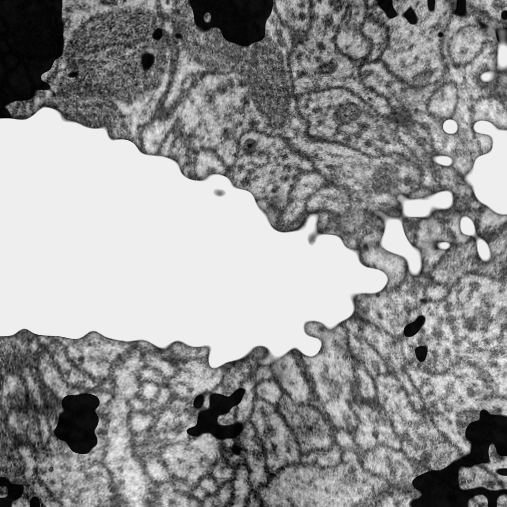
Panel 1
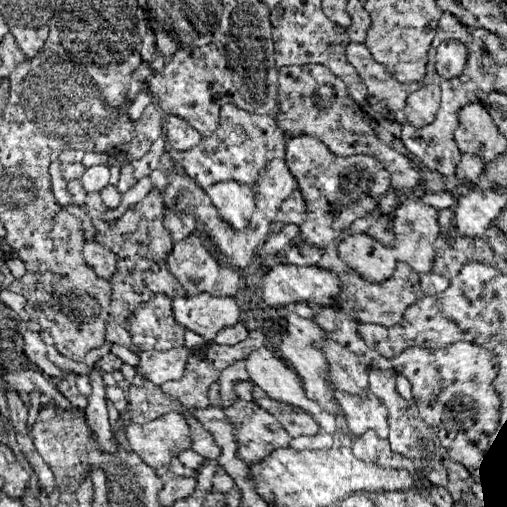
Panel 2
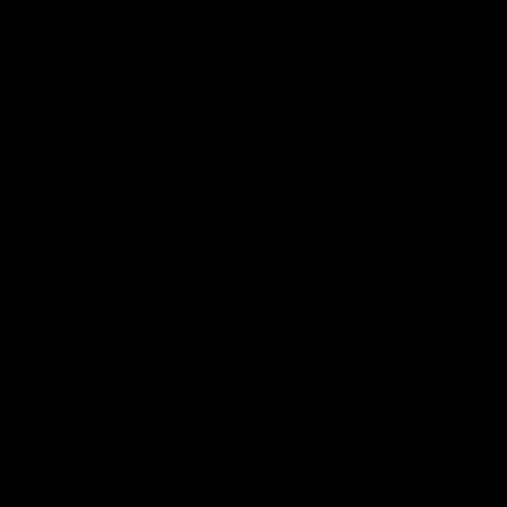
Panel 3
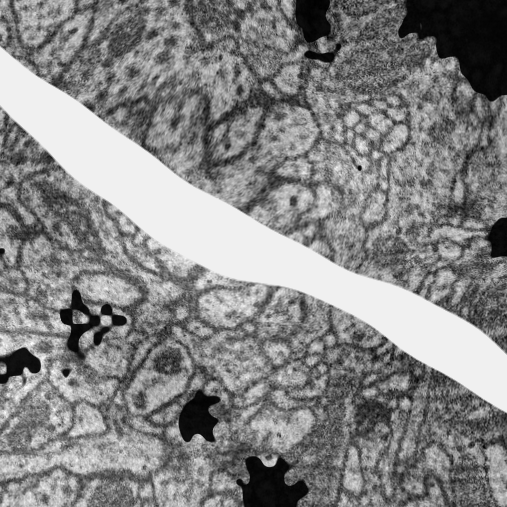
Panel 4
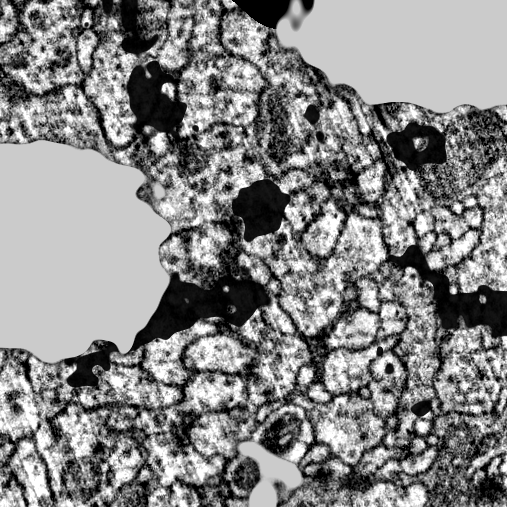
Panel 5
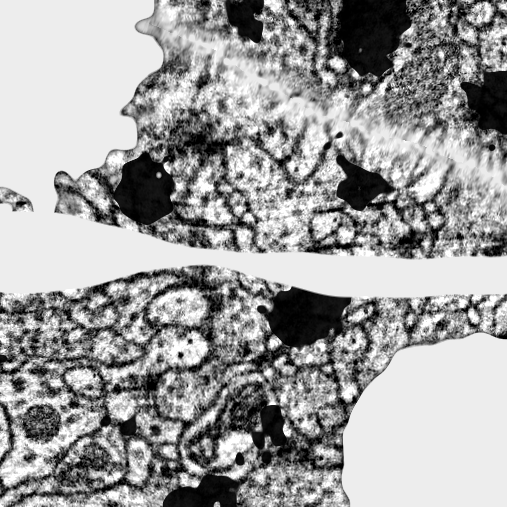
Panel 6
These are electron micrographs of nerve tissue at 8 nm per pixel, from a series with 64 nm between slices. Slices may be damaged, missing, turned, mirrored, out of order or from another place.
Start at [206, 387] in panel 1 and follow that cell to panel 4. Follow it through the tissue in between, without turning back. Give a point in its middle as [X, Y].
[277, 350]

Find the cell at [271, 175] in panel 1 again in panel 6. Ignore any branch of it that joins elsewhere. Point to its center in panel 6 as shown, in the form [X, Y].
[201, 86]

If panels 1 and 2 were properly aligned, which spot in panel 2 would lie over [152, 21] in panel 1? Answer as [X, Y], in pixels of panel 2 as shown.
[127, 0]

